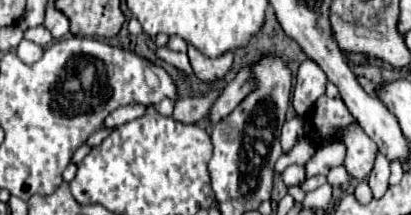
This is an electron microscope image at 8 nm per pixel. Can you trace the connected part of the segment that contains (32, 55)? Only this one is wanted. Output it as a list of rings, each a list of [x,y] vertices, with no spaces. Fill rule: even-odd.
[[[23,39],[17,47],[17,57],[23,61],[23,63],[35,63],[43,57],[43,47],[39,47],[37,43],[33,41],[27,41]]]

